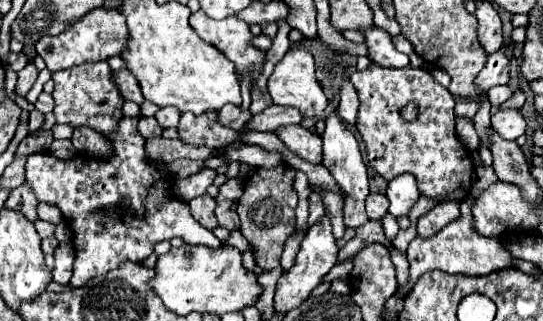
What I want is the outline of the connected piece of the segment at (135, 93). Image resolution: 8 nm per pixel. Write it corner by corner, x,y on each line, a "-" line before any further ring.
128,69
116,71
116,73
114,73
114,79
116,79
118,89
120,89
120,93
122,93
124,99
134,101
134,103
138,103
138,105
144,103
144,95
140,93
140,85
138,85
136,77
132,77
132,73
128,73

